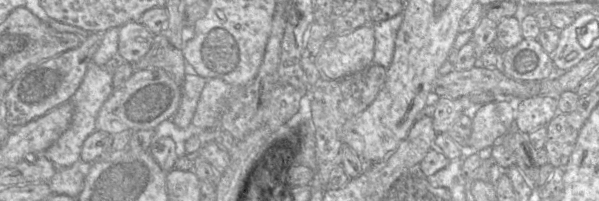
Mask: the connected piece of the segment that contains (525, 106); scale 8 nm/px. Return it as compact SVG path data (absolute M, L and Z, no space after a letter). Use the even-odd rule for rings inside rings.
M547 96L522 99L515 110L515 127L523 133L531 133L546 127L558 114L558 100Z

